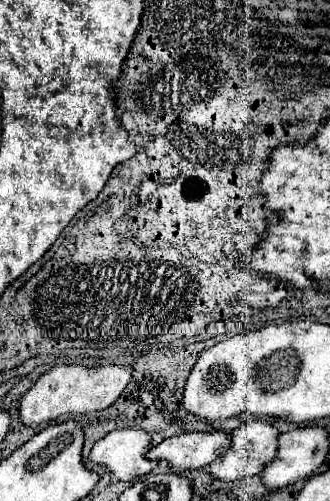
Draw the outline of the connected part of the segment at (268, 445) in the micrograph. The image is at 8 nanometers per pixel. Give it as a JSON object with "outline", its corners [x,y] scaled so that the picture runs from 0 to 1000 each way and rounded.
{"outline":[[[764,838],[733,846],[709,866],[703,866],[703,890],[661,910],[661,918],[648,918],[630,938],[642,950],[655,950],[661,958],[721,958],[727,950],[770,950],[788,946],[806,926],[818,926],[836,910],[842,898],[842,854],[830,854],[818,842],[800,838]]]}

